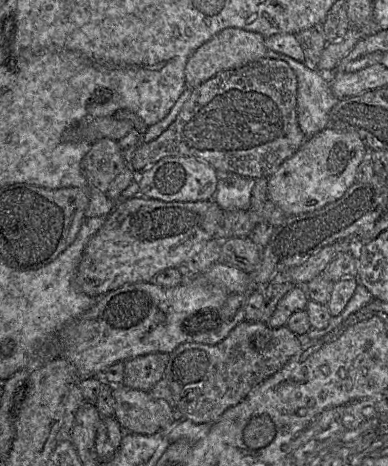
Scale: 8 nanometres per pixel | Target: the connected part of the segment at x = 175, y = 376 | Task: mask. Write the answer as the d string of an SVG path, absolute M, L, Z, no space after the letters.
M244 320L215 345L186 341L169 353L164 378L183 418L194 423L214 423L230 407L240 403L258 384L279 371L302 344L298 335L285 326L272 328L266 322Z

